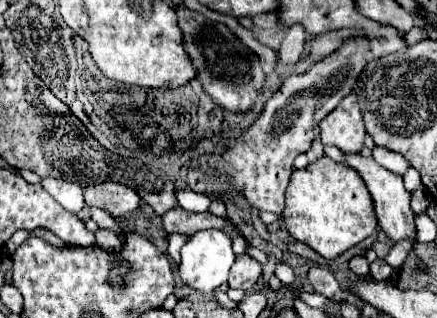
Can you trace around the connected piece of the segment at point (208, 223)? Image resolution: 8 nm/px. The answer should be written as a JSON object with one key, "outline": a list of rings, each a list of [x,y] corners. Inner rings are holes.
{"outline":[[[173,208],[169,212],[163,214],[163,230],[167,234],[185,234],[185,236],[193,236],[199,230],[207,230],[207,228],[219,228],[223,230],[227,226],[227,222],[223,218],[213,216],[211,212],[203,212],[203,214],[195,214],[195,212],[187,212],[183,208]]]}

